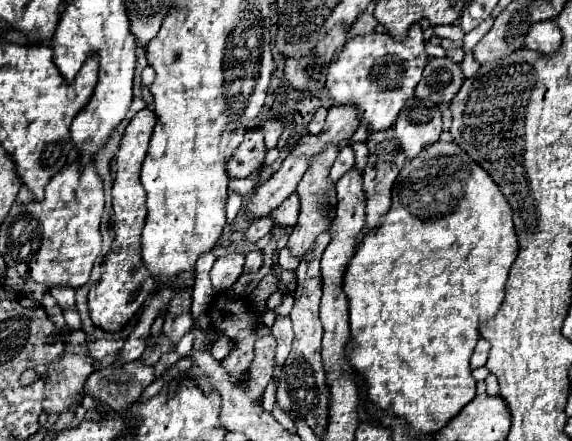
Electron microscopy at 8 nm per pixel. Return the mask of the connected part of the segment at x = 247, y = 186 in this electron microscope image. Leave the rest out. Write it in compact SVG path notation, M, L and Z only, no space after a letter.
M251 174L251 178L241 178L241 180L231 180L231 192L237 192L241 198L249 198L257 186L259 174Z

